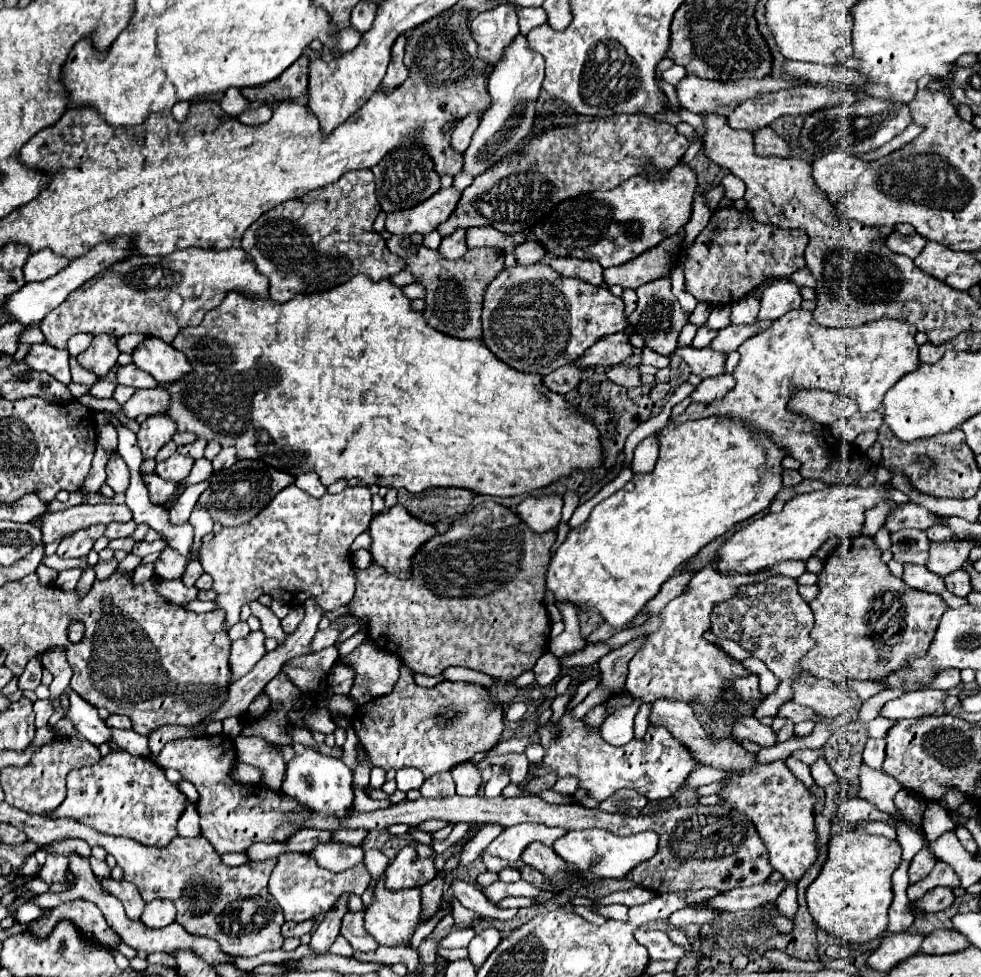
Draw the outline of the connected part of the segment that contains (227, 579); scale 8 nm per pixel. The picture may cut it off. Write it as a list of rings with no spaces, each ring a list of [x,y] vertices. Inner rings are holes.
[[[290,484],[286,486],[280,494],[274,496],[274,500],[250,522],[250,524],[244,524],[244,526],[238,526],[238,528],[222,528],[218,534],[214,534],[214,538],[202,546],[202,552],[200,552],[200,564],[204,566],[204,570],[214,578],[214,586],[212,590],[216,592],[216,606],[220,610],[226,612],[226,630],[230,630],[238,620],[240,620],[240,608],[252,600],[256,600],[260,594],[270,594],[274,600],[280,600],[288,606],[302,606],[304,600],[308,596],[316,596],[318,598],[318,604],[324,608],[324,610],[336,610],[340,606],[346,606],[352,596],[354,596],[354,576],[352,576],[352,562],[350,562],[350,552],[348,552],[348,546],[354,542],[354,538],[362,532],[368,530],[368,524],[372,520],[372,492],[368,490],[368,486],[354,486],[354,488],[344,488],[340,494],[324,494],[322,498],[314,498],[310,496],[308,492],[300,490],[296,484]]]

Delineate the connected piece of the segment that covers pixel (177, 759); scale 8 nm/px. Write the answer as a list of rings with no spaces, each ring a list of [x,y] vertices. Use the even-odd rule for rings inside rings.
[[[224,734],[188,740],[174,740],[164,746],[164,750],[156,756],[156,764],[162,768],[174,768],[182,774],[182,778],[190,780],[200,792],[200,800],[196,810],[200,814],[202,834],[210,840],[218,854],[224,852],[244,852],[254,842],[274,842],[288,840],[292,832],[298,830],[296,824],[288,820],[290,812],[304,812],[306,806],[288,798],[282,792],[266,790],[262,786],[246,786],[238,784],[230,778],[232,764],[236,760],[236,750],[230,738]]]

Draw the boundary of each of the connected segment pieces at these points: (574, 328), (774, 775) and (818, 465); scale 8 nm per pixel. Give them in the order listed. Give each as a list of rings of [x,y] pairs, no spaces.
[[[536,262],[532,266],[516,264],[508,270],[502,270],[484,292],[482,340],[502,362],[520,372],[536,372],[540,376],[546,376],[548,372],[574,362],[602,336],[622,332],[626,326],[628,324],[624,316],[622,298],[614,296],[604,286],[598,288],[576,278],[564,278],[552,272],[552,268],[546,262]]]
[[[658,700],[652,706],[650,714],[652,724],[660,724],[670,730],[670,734],[684,744],[692,758],[702,766],[722,768],[728,772],[726,778],[720,780],[722,788],[718,792],[720,804],[732,810],[742,812],[758,830],[760,838],[768,848],[768,860],[776,872],[782,874],[786,882],[786,892],[778,896],[778,910],[784,918],[794,920],[798,902],[796,902],[796,884],[802,874],[812,866],[816,860],[816,832],[814,832],[814,796],[804,784],[788,770],[784,760],[774,760],[768,764],[760,764],[756,754],[748,752],[740,742],[732,738],[712,738],[700,726],[698,718],[690,704],[674,702],[674,700]]]
[[[792,310],[772,322],[770,328],[764,332],[748,338],[746,342],[740,344],[738,354],[740,354],[740,364],[734,370],[734,380],[736,386],[728,396],[722,400],[716,400],[712,404],[690,404],[686,408],[684,416],[672,418],[674,422],[686,422],[686,420],[696,420],[696,418],[708,418],[708,416],[726,416],[726,418],[738,418],[744,422],[744,426],[752,432],[764,432],[776,446],[782,450],[788,450],[788,454],[796,460],[800,460],[800,474],[802,478],[816,478],[826,484],[856,484],[858,476],[864,472],[860,464],[860,454],[858,450],[852,450],[850,446],[832,446],[834,438],[826,436],[826,428],[804,418],[796,416],[786,410],[786,404],[790,396],[794,394],[796,388],[820,388],[828,392],[836,392],[842,396],[848,396],[856,400],[862,412],[872,412],[878,410],[882,404],[884,394],[888,388],[892,388],[904,374],[912,372],[914,368],[920,366],[918,360],[918,344],[914,342],[916,328],[912,324],[892,320],[892,318],[882,318],[876,322],[868,322],[856,328],[824,328],[816,324],[812,318],[812,312],[808,310]]]

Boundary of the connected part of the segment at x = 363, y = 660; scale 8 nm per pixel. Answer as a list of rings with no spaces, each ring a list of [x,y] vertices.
[[[364,640],[362,646],[358,646],[342,660],[352,664],[356,670],[350,696],[354,696],[358,704],[364,704],[376,696],[390,694],[398,682],[400,658],[376,648],[370,640]]]

